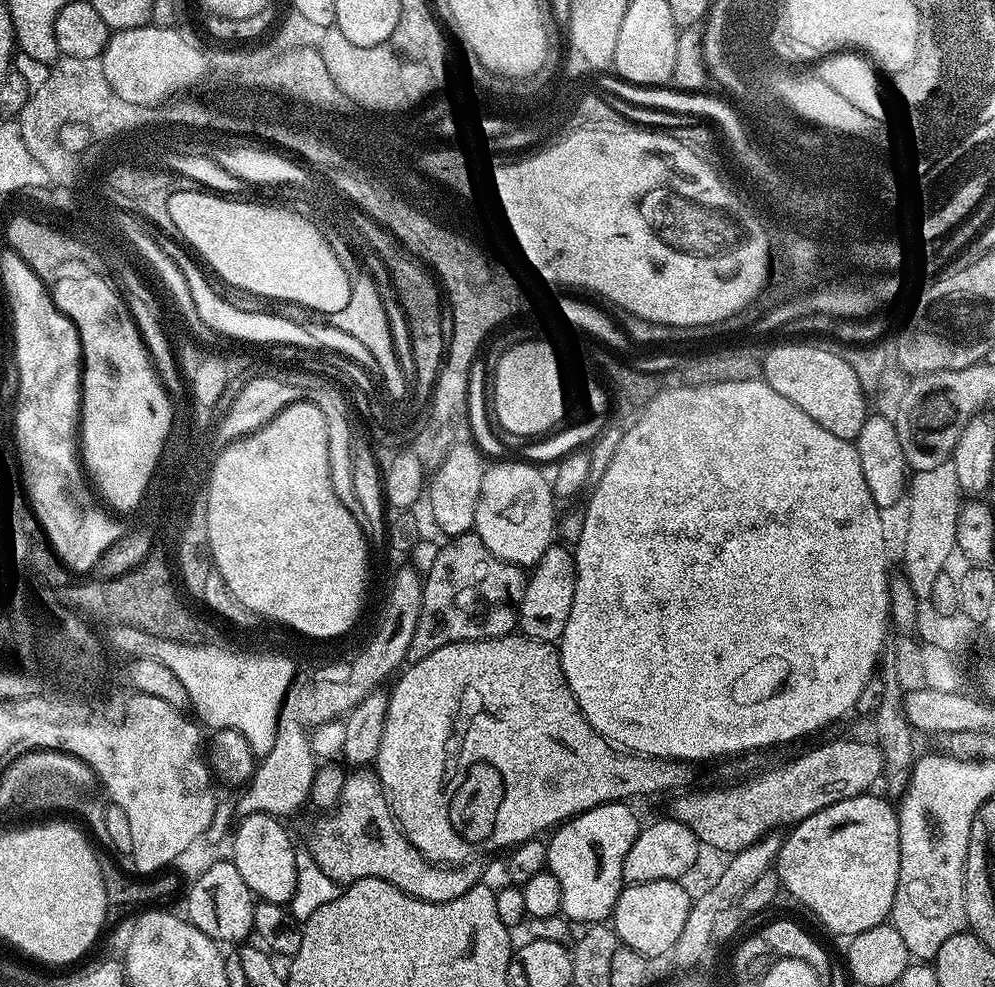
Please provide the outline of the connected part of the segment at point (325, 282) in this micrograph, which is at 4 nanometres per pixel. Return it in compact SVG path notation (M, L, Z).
M181 187L170 198L169 212L174 223L180 224L185 233L184 244L203 263L205 260L221 276L224 284L233 284L268 300L300 303L312 314L340 312L347 303L352 302L354 288L353 285L348 285L348 280L340 269L343 268L341 261L334 258L315 226L304 217L292 210L287 212L284 208L271 208L268 204L251 204L248 200L240 200L244 198L227 196L222 200L212 200L206 190L190 192L185 187Z

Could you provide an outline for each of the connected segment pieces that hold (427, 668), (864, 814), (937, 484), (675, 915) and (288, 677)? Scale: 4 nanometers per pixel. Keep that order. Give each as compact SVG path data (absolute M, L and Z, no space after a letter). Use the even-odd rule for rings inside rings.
M523 634L499 636L493 640L463 640L442 646L426 658L409 663L399 673L396 686L390 690L386 726L382 732L382 746L378 754L374 771L380 778L380 785L388 796L388 804L396 815L396 823L404 832L404 837L420 853L441 866L459 866L475 861L483 852L511 850L517 844L537 839L540 832L547 833L566 820L577 816L579 812L590 810L613 802L631 801L631 796L652 796L655 792L668 792L671 788L684 790L692 780L693 765L687 760L656 760L653 756L638 756L623 750L617 750L604 737L599 736L582 714L578 702L564 677L560 665L560 653L551 643L543 640L531 640Z
M865 794L846 798L842 802L834 802L834 806L826 806L826 810L818 810L818 814L810 814L810 818L800 821L791 829L792 832L787 837L783 837L780 845L780 853L776 856L774 870L780 875L780 883L783 891L788 892L804 908L809 908L826 927L832 932L837 932L843 938L851 938L862 934L862 930L870 930L874 926L885 923L892 915L892 903L894 894L898 890L898 866L900 865L900 818L897 811L887 804L889 801L883 795L872 796L876 794Z
M951 462L934 466L934 470L922 470L911 477L906 492L908 495L906 501L910 508L910 528L907 531L902 572L917 600L928 602L932 599L934 582L947 569L944 567L947 566L952 552L954 556L957 551L956 527L962 507L957 471Z
M680 880L642 882L621 887L616 904L612 908L610 927L617 938L626 942L630 950L645 958L667 957L686 924L692 909L692 897L683 888Z
M116 626L112 632L112 644L124 658L153 659L168 666L184 684L191 707L196 707L195 715L209 729L240 731L257 757L270 754L275 746L280 708L298 676L296 664L290 666L285 660L241 659L239 652L230 656L224 652L181 647L153 639L153 635L146 634L146 630L127 626Z

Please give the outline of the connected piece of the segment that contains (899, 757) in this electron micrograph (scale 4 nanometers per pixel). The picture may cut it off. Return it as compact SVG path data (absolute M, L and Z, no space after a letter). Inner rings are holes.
M883 677L882 701L878 710L870 716L857 717L850 732L849 739L856 742L874 744L883 754L882 782L886 784L887 795L898 798L903 795L905 786L908 785L909 774L913 766L922 757L931 752L926 749L926 731L918 730L904 716L904 695L894 688L891 677Z

